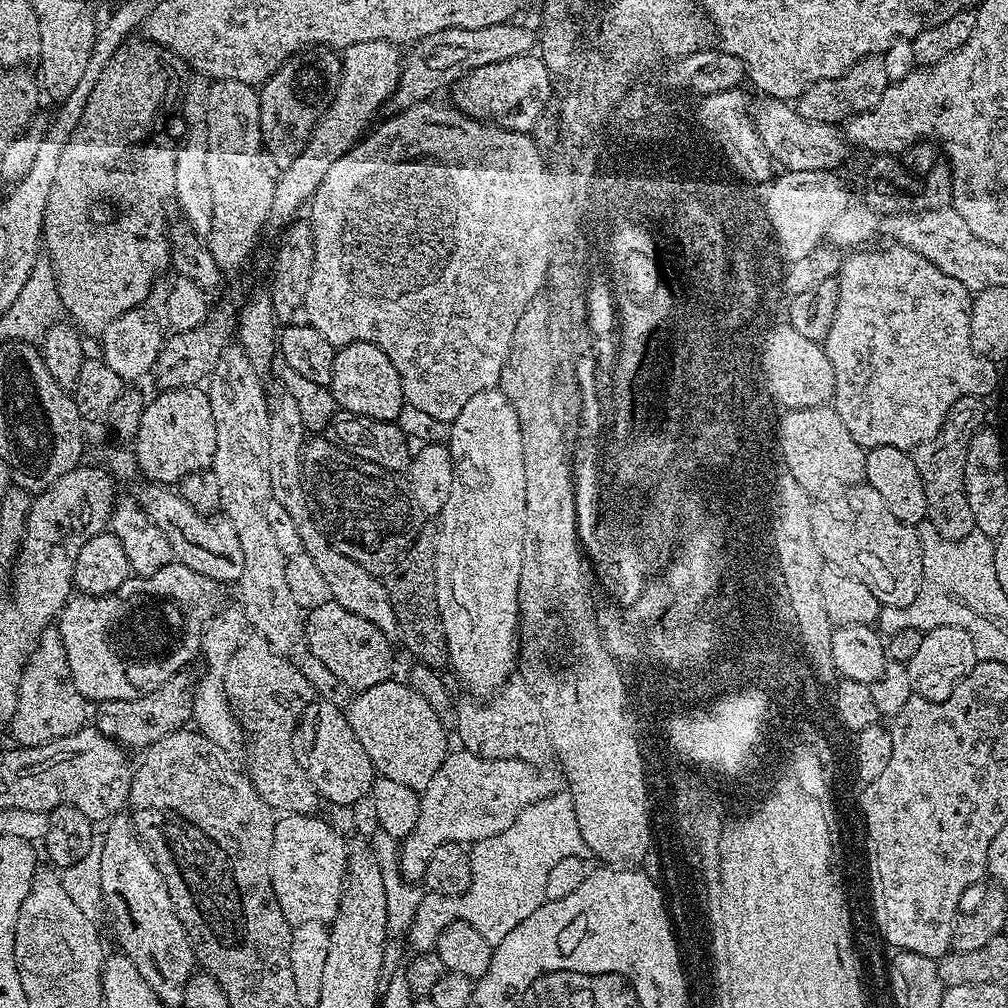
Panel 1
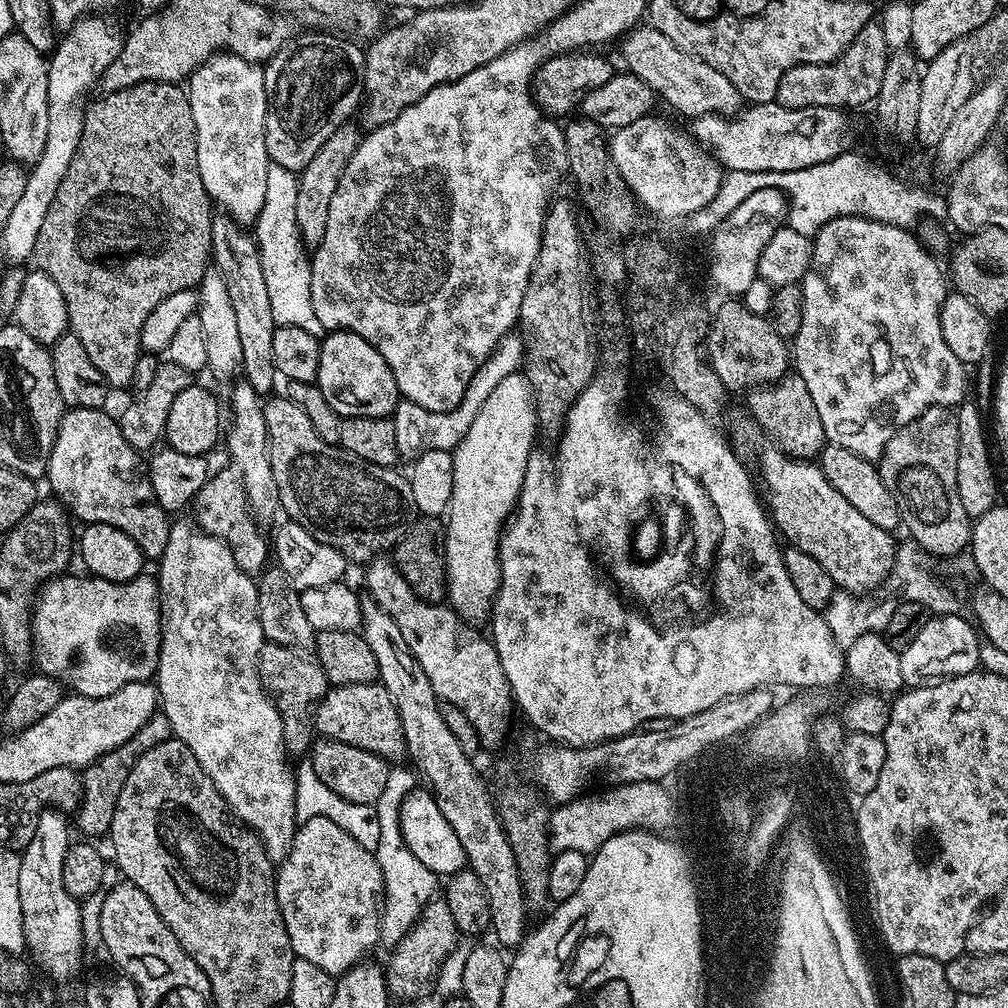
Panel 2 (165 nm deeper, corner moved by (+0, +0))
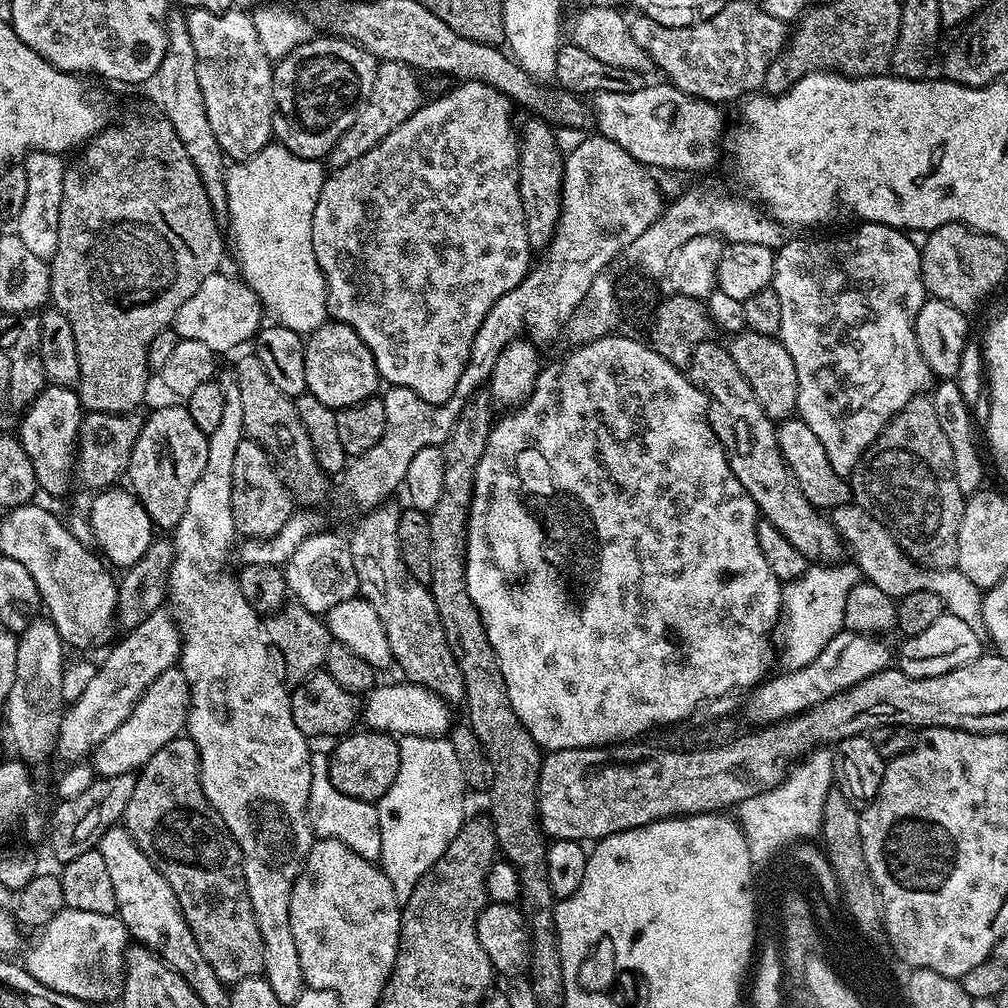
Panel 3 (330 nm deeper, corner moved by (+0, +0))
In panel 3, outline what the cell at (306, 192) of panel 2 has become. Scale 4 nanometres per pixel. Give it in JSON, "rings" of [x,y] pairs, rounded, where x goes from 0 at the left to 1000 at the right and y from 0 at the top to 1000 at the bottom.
{"rings":[[[390,60],[376,61],[371,73],[371,85],[367,85],[367,93],[358,102],[351,121],[347,121],[347,129],[343,129],[343,133],[339,133],[339,137],[335,137],[335,141],[325,152],[324,166],[332,169],[359,157],[359,153],[371,149],[371,145],[375,145],[375,141],[379,141],[379,137],[383,137],[383,133],[387,133],[387,129],[399,125],[399,121],[403,121],[403,117],[410,115],[419,102],[416,77],[418,78],[414,68],[407,66],[406,63]]]}

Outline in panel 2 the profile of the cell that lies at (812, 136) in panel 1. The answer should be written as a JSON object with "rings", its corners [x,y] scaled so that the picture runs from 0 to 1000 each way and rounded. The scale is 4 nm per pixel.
{"rings":[[[632,26],[614,41],[615,56],[624,72],[632,75],[652,96],[655,95],[671,111],[682,117],[692,115],[728,115],[735,110],[736,96],[733,89],[720,77],[720,73],[708,69],[690,56],[681,54],[661,34],[649,30],[646,26]]]}

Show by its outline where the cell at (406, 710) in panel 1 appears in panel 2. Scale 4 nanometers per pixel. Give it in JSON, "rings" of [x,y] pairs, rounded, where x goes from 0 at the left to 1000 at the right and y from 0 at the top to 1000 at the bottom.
{"rings":[[[376,677],[334,679],[326,682],[324,688],[312,703],[312,722],[322,734],[356,740],[359,744],[370,746],[386,756],[400,755],[403,750],[395,704],[381,680]]]}

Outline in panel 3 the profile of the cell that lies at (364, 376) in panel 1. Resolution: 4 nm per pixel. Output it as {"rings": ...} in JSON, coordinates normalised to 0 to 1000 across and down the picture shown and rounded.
{"rings":[[[322,319],[315,327],[305,330],[302,350],[305,389],[323,403],[334,407],[346,405],[360,397],[370,396],[378,388],[379,378],[371,351],[367,351],[363,339],[359,339],[347,323]]]}

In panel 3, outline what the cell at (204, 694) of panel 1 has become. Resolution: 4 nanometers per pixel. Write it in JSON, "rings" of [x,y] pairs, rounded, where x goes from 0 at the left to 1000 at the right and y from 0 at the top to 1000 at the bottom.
{"rings":[[[233,372],[220,373],[216,377],[224,395],[220,419],[206,430],[204,463],[196,478],[192,478],[192,483],[188,485],[185,510],[181,510],[181,518],[177,518],[170,533],[175,549],[167,566],[166,598],[173,608],[175,618],[179,620],[177,662],[183,667],[188,679],[185,729],[192,736],[198,749],[198,775],[208,800],[212,800],[212,804],[220,812],[232,835],[236,835],[236,843],[240,847],[240,867],[244,871],[244,883],[248,887],[248,899],[252,899],[256,927],[260,927],[260,967],[268,974],[272,990],[276,990],[280,998],[288,998],[303,979],[300,958],[296,954],[296,938],[292,938],[292,927],[288,923],[288,887],[312,836],[310,816],[306,811],[310,746],[306,742],[307,731],[302,730],[296,720],[292,720],[287,684],[282,684],[283,676],[276,667],[274,672],[274,667],[270,664],[272,651],[262,629],[259,608],[255,606],[255,600],[251,596],[241,591],[235,572],[230,567],[225,567],[226,551],[229,548],[231,551],[232,541],[236,536],[230,505],[232,450],[236,446],[236,438],[244,434],[240,419],[240,391],[236,391],[236,379]]]}

